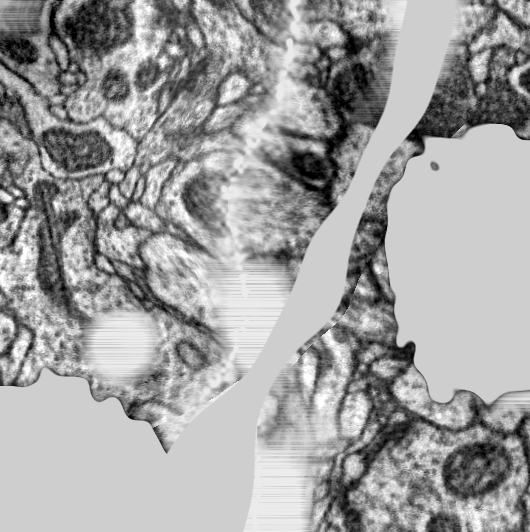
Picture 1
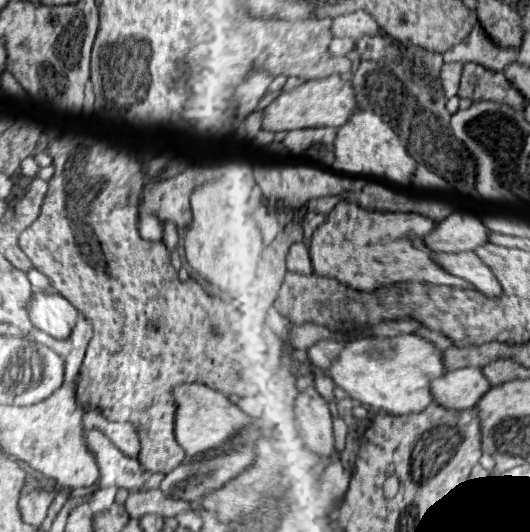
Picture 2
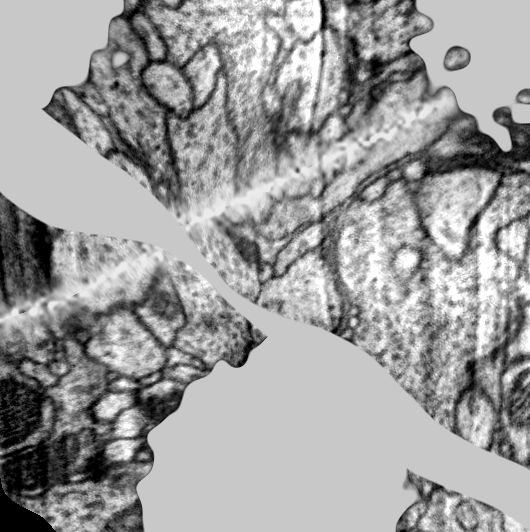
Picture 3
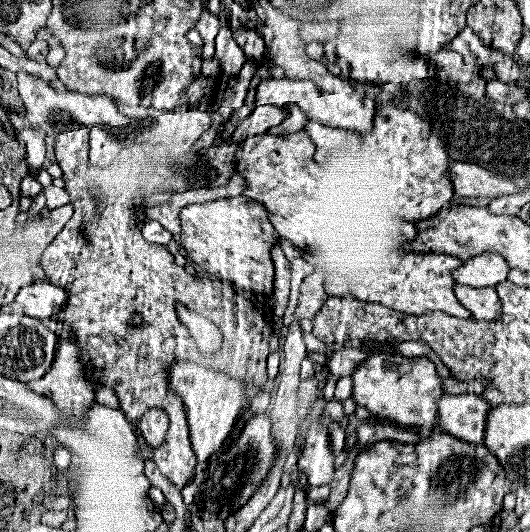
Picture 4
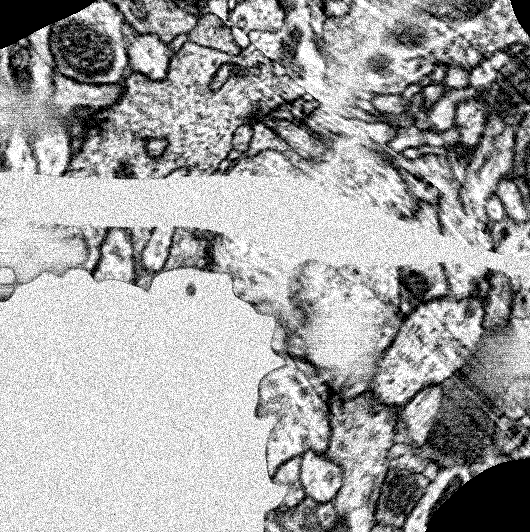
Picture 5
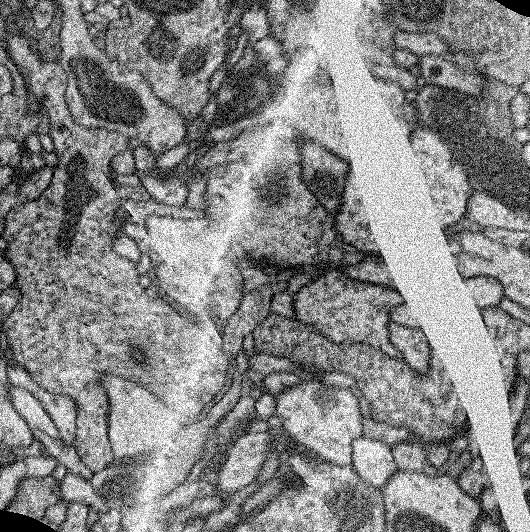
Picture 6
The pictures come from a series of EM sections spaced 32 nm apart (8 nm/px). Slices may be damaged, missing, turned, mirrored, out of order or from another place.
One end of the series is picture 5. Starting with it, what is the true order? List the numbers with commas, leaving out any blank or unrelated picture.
5, 4, 3, 6, 2, 1

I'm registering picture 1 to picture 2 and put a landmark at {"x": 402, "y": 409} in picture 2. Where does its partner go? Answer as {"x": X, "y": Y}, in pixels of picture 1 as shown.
{"x": 443, "y": 422}

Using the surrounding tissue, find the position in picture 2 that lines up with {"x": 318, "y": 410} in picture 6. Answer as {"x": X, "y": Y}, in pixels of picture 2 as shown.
{"x": 377, "y": 367}

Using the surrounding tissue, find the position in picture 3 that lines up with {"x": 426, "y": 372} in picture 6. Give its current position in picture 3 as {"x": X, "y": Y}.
{"x": 213, "y": 40}

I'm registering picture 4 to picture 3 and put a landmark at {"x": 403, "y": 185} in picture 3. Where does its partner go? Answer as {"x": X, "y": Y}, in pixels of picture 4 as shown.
{"x": 259, "y": 384}

